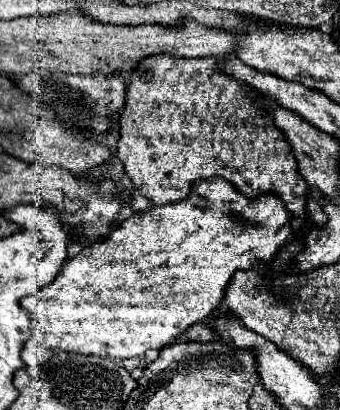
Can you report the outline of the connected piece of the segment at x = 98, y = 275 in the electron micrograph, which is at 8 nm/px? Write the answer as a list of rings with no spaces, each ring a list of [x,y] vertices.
[[[208,178],[208,180],[198,180],[196,184],[192,184],[192,194],[188,194],[186,200],[182,202],[174,202],[174,204],[164,204],[164,206],[148,206],[144,212],[140,214],[132,214],[130,218],[126,218],[124,222],[120,222],[120,226],[110,234],[110,240],[98,242],[94,246],[86,246],[82,248],[82,252],[78,256],[74,256],[72,260],[68,260],[60,274],[54,278],[54,282],[50,286],[46,286],[44,290],[38,290],[30,296],[24,297],[20,304],[22,308],[30,314],[30,338],[24,344],[22,350],[22,358],[28,366],[28,372],[32,376],[38,376],[40,366],[52,356],[50,348],[62,348],[62,350],[72,350],[72,352],[82,352],[82,354],[96,354],[96,356],[112,356],[112,358],[134,358],[134,356],[142,356],[146,350],[154,348],[154,350],[162,350],[164,346],[172,344],[178,336],[182,336],[190,326],[202,322],[204,318],[208,318],[214,310],[220,308],[220,302],[224,298],[224,290],[228,286],[228,282],[232,280],[236,270],[250,270],[256,266],[268,266],[274,256],[278,254],[278,250],[282,246],[286,246],[290,240],[294,240],[296,232],[290,226],[290,212],[286,210],[284,202],[276,196],[276,194],[262,194],[258,198],[246,198],[242,196],[234,184],[230,184],[224,178]]]

